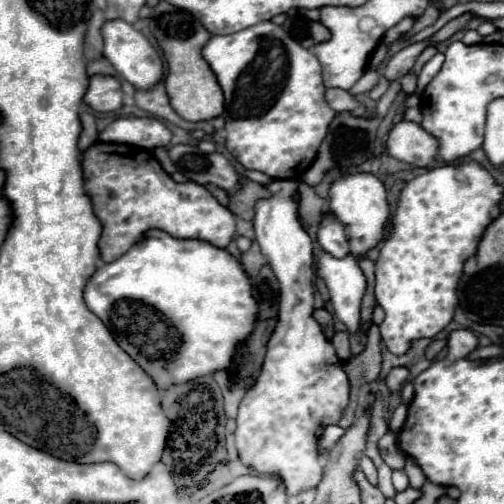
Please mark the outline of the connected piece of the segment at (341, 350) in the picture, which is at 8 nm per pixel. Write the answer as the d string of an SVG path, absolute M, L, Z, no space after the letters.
M342 330L342 332L336 332L336 334L334 334L334 338L332 338L332 344L334 344L334 348L336 348L338 356L340 356L342 360L348 360L348 356L350 356L348 332L346 332L346 330Z

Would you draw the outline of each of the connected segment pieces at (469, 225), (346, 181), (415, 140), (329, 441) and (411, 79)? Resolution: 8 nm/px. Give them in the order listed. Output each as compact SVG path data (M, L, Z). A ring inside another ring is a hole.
M476 162L438 166L410 180L398 200L392 236L382 244L376 262L376 306L386 312L380 324L382 340L392 354L404 354L412 340L442 332L458 304L456 286L462 260L478 246L482 228L498 216L502 188Z
M356 174L356 176L346 176L334 182L330 188L328 206L330 206L330 212L344 226L346 238L350 242L350 254L354 254L356 258L368 254L372 248L376 248L384 240L386 226L390 220L390 206L388 206L386 188L376 176Z
M402 120L392 126L388 138L388 154L416 168L428 168L438 158L440 142L420 124Z
M328 426L324 430L324 436L320 440L320 446L334 446L342 434L344 434L344 430L340 426Z
M418 68L416 70L410 70L406 76L398 78L398 82L400 82L400 86L402 86L402 90L406 94L412 94L416 90L416 78L418 78Z

